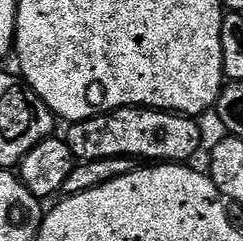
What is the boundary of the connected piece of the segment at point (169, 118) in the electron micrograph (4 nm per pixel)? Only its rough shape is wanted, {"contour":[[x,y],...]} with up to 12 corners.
{"contour":[[136,106],[72,123],[77,162],[185,164],[198,119]]}

